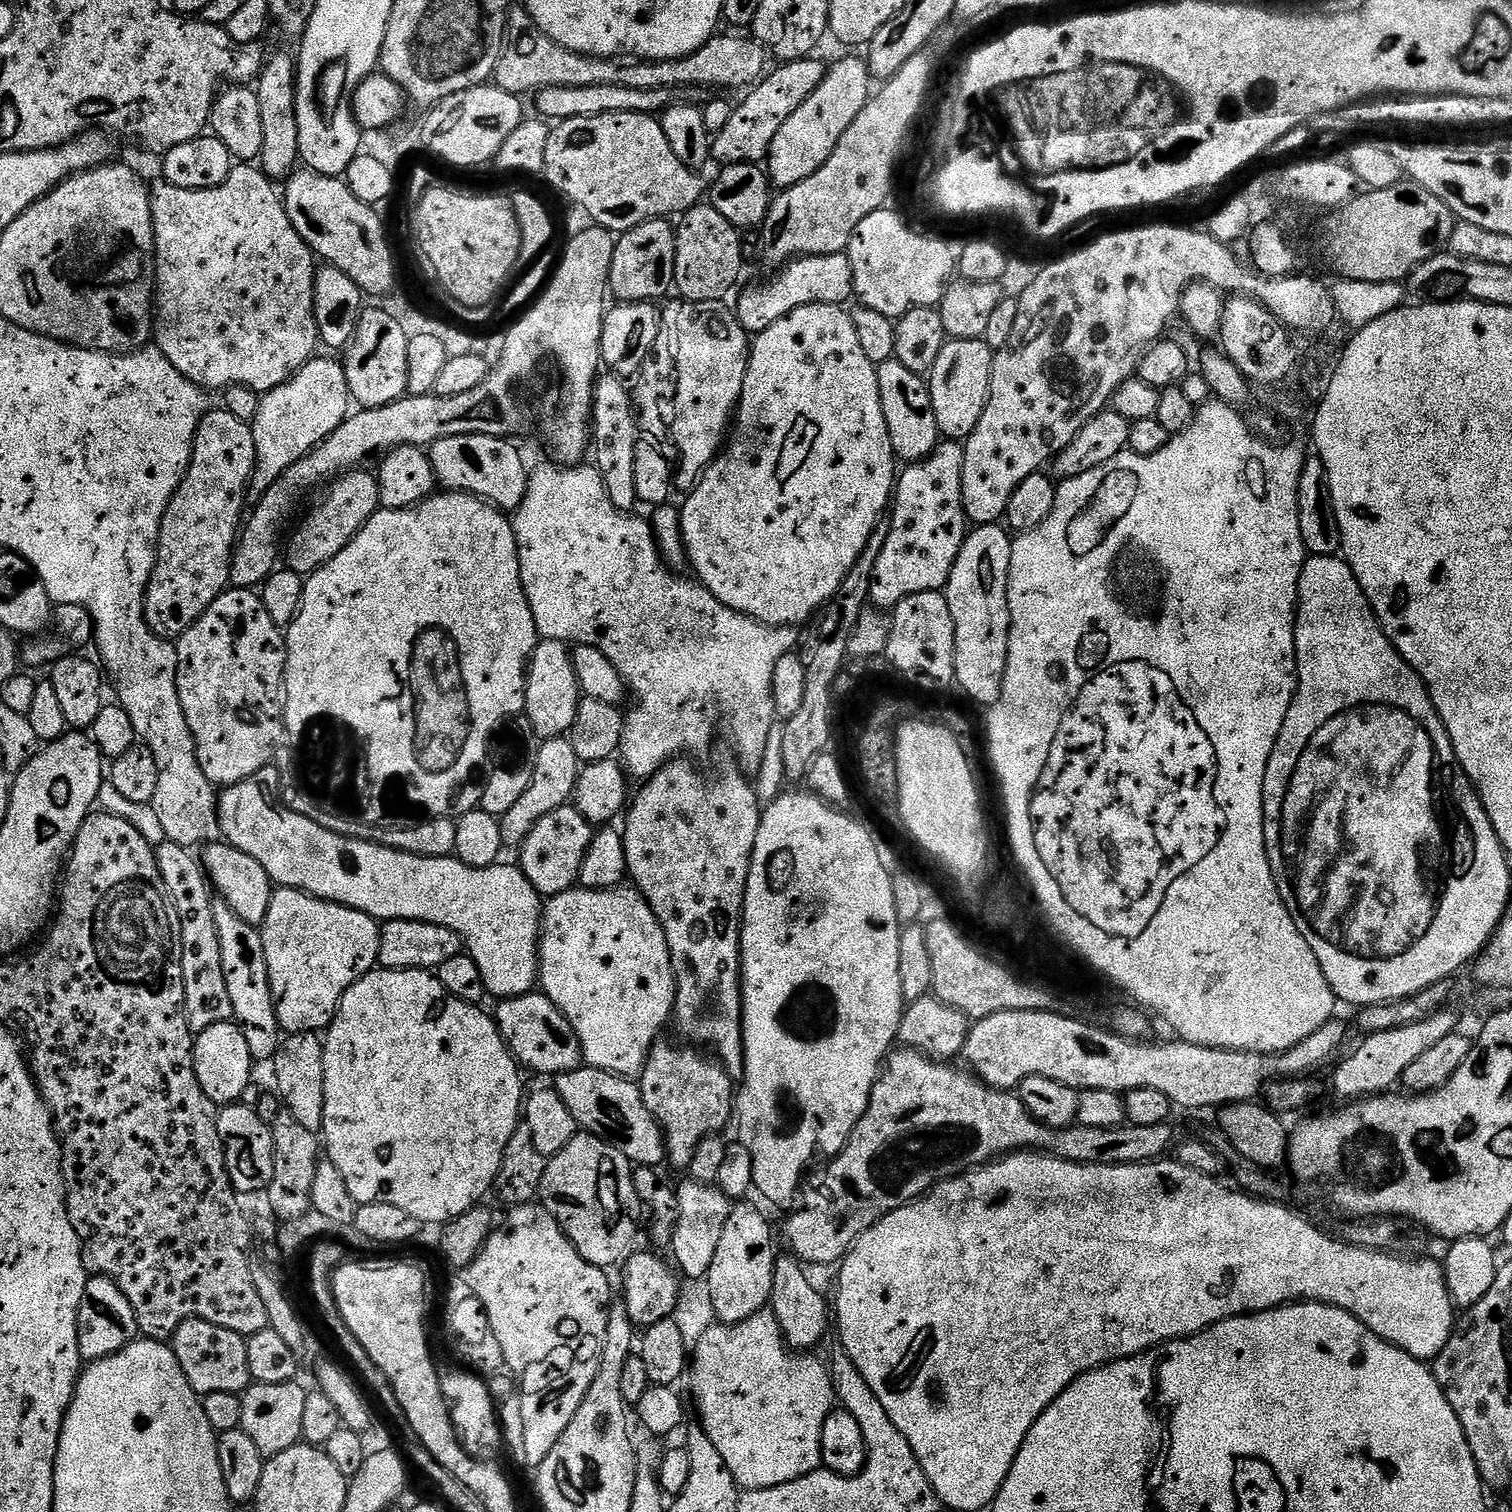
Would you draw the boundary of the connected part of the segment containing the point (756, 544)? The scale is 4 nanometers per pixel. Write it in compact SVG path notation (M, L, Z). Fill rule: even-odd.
M803 304L801 308L794 309L790 314L786 314L782 318L778 318L778 322L771 324L766 330L755 333L754 339L750 344L748 354L748 369L746 370L746 382L742 386L742 394L740 395L740 403L734 413L734 427L730 432L730 443L724 451L717 455L716 459L709 464L708 469L701 474L700 479L696 481L692 491L683 497L684 504L680 508L680 525L683 528L684 548L688 551L688 564L693 568L695 579L704 585L706 590L710 590L710 594L714 594L714 598L718 598L718 602L722 602L722 606L726 606L730 610L734 610L738 614L746 614L750 618L754 618L760 624L770 624L773 628L787 628L789 626L801 626L808 619L811 621L813 617L819 613L820 609L831 600L832 595L838 590L838 586L842 586L842 582L846 578L846 574L850 574L850 570L854 566L854 562L858 562L858 558L862 554L862 550L866 546L866 542L870 542L870 534L876 529L877 524L881 523L883 514L889 507L890 501L894 496L894 489L898 479L898 457L896 451L892 449L890 442L890 430L886 426L886 414L882 414L882 398L878 394L878 378L876 377L877 365L870 362L870 358L866 358L866 353L862 351L858 334L854 331L854 322L851 315L839 304Z

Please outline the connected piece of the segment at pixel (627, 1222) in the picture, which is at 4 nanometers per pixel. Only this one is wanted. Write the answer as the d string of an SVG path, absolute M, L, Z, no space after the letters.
M586 1131L577 1134L557 1156L551 1157L544 1165L539 1203L555 1218L578 1254L582 1254L586 1262L605 1270L611 1269L615 1260L620 1262L625 1259L626 1253L633 1247L631 1244L636 1236L640 1212L642 1216L642 1205L632 1181L633 1171L633 1165L617 1148Z

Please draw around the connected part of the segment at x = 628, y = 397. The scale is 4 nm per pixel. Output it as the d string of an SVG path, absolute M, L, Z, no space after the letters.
M604 374L596 381L592 395L592 435L590 456L598 474L602 474L602 486L610 494L610 502L623 512L632 512L638 504L638 490L634 483L634 450L642 439L642 429L638 423L638 413L633 393L623 379L615 374Z

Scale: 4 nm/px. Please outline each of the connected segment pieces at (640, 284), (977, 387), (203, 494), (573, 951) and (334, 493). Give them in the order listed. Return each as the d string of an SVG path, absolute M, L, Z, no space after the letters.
M664 218L647 220L623 233L616 241L614 258L610 262L608 287L611 295L616 295L615 299L625 304L663 301L669 295L667 292L673 291L676 282L675 249L676 234L673 225Z
M982 338L949 339L942 346L927 381L934 406L934 418L938 422L938 430L943 439L963 442L968 439L974 426L978 426L978 418L982 418L982 410L986 410L986 402L990 394L993 355L993 348Z
M209 410L196 431L192 461L162 518L162 530L156 547L156 565L146 590L144 617L154 634L177 641L229 587L232 553L242 528L244 495L247 497L256 465L252 425L223 410Z
M617 886L614 888L574 887L557 896L547 897L542 908L542 927L540 929L540 954L538 957L538 988L558 1006L558 1010L570 1022L574 1034L580 1043L580 1055L589 1068L601 1068L614 1072L617 1076L635 1077L643 1072L648 1061L648 1052L657 1043L660 1027L669 1023L672 1015L672 1003L676 1001L676 975L672 969L672 955L666 942L666 934L646 898L635 886Z
M353 470L336 477L327 485L324 504L304 520L304 525L286 544L286 564L293 572L311 574L334 558L360 533L360 528L381 507L380 481L371 471Z

